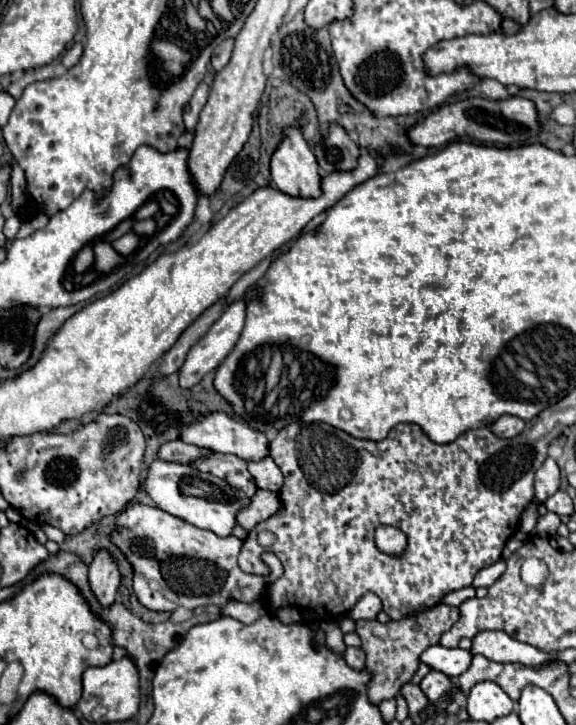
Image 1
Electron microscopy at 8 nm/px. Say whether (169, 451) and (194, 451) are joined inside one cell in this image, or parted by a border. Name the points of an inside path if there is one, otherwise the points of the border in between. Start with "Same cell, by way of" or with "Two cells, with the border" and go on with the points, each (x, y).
Same cell, by way of (168, 449)

